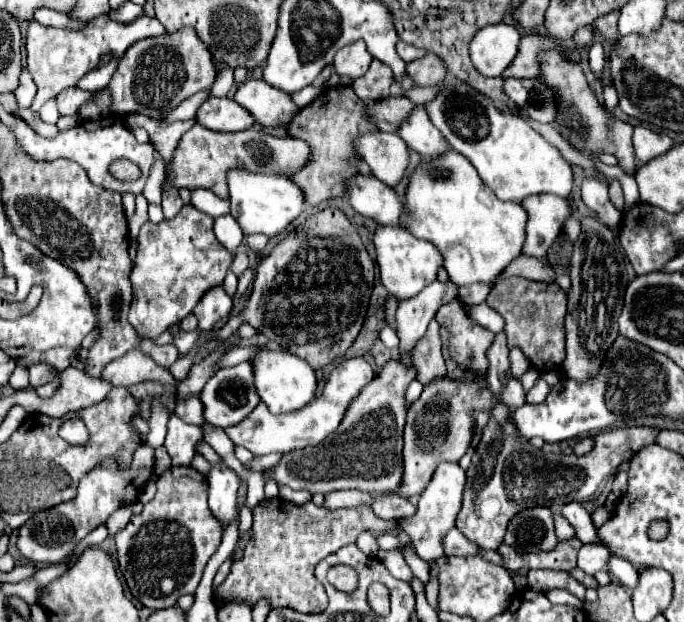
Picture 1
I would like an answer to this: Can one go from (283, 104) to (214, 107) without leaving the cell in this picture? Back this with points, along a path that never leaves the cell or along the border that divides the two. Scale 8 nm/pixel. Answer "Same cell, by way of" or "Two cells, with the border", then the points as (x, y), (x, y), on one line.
Two cells, with the border (231, 95), (233, 99), (236, 102), (238, 102), (238, 104), (240, 104), (240, 106), (243, 106), (254, 118), (256, 118), (257, 123)

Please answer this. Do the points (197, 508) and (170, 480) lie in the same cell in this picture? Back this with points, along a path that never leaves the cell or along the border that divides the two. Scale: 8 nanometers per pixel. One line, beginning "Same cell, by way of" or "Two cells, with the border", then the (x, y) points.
Same cell, by way of (183, 496)

